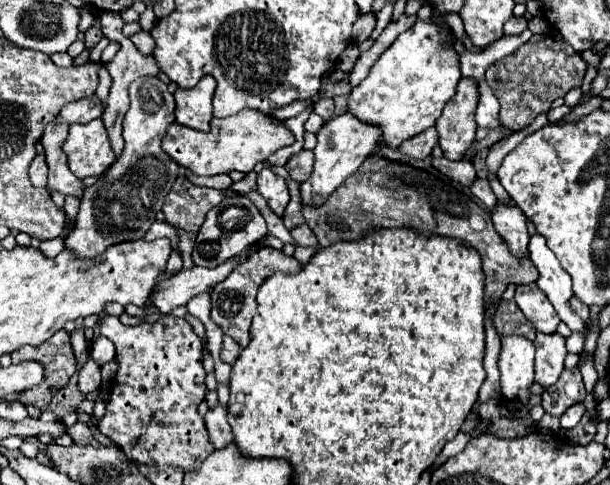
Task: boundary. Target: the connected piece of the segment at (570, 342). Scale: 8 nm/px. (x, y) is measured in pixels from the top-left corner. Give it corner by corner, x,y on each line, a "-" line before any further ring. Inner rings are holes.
588,329
584,331
584,335
580,335
580,333
572,333
572,335
566,339
566,349
568,349
570,353
580,353
582,347
584,347
586,333
588,333

